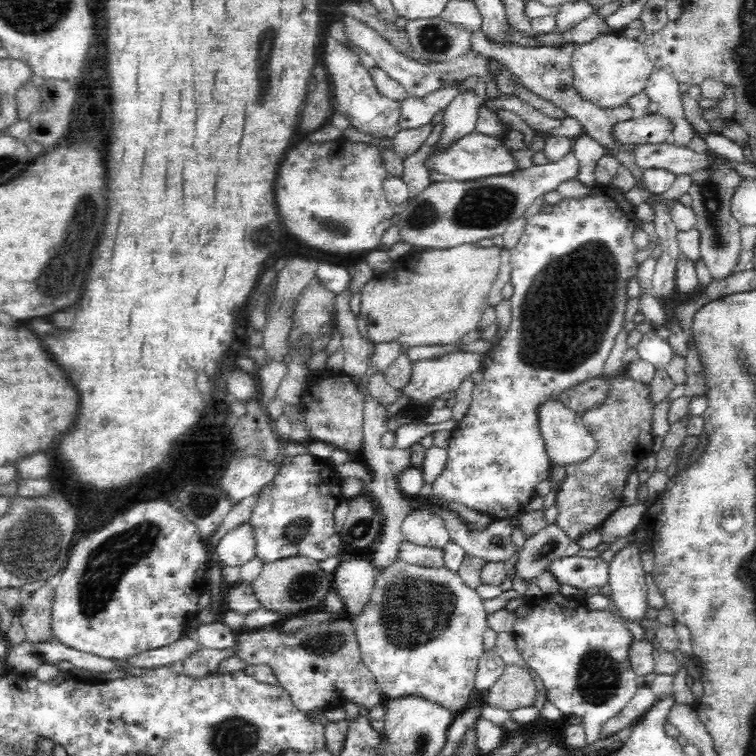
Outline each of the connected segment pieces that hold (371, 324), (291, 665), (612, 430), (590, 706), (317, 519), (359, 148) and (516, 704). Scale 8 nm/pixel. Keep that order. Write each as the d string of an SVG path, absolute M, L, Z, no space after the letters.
M472 243L448 249L412 252L397 260L394 270L374 274L360 294L361 314L366 320L370 343L396 340L409 347L456 344L480 324L482 314L490 306L488 295L500 270L500 250L496 245L483 247Z
M345 616L317 626L305 626L294 634L282 634L280 628L274 626L242 631L236 640L240 645L236 657L247 665L270 665L278 677L278 684L289 692L291 701L302 712L328 710L346 702L354 702L366 712L372 705L384 705L386 698L381 696L375 678L360 658L355 633Z
M626 369L602 379L607 388L605 397L580 414L595 440L595 449L586 460L564 465L566 478L562 480L556 496L556 524L572 541L578 541L580 536L600 529L615 518L622 507L630 472L635 470L640 460L656 452L660 442L652 433L652 410L655 406L650 399L650 386L653 382L636 380Z
M561 591L536 599L527 598L526 604L526 616L513 620L515 626L511 634L516 639L517 651L528 668L532 668L544 684L546 700L562 712L563 721L580 721L586 733L586 744L592 744L599 739L601 726L616 716L634 698L639 688L636 683L637 674L629 661L633 636L620 616L610 608L590 610L585 602L567 597Z
M310 452L284 458L274 480L258 493L256 504L248 520L254 530L255 552L258 560L267 566L291 557L307 557L318 563L328 558L338 557L342 552L341 537L334 528L334 510L342 499L341 488L342 480L336 470L326 466L323 460L314 457Z
M339 137L323 144L305 141L288 152L276 180L276 204L281 224L302 243L334 254L374 251L379 249L384 231L392 226L392 206L385 197L383 180L388 174L379 160L378 148L352 143Z
M506 666L500 678L486 691L488 704L507 711L533 706L537 694L530 673L518 666Z

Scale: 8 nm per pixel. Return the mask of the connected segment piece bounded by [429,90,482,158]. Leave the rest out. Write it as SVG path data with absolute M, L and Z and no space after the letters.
M466 90L456 95L444 109L443 128L438 144L432 148L429 158L444 153L456 141L474 130L478 119L478 106L482 101L472 90Z

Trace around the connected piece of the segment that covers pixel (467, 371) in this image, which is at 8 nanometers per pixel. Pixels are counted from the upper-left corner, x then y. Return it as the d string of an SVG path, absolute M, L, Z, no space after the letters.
M454 351L442 356L414 361L408 382L398 389L400 398L406 398L406 404L402 412L410 418L416 418L413 422L421 421L426 409L433 406L433 402L444 392L456 391L463 380L470 377L472 372L481 370L483 355L469 351Z

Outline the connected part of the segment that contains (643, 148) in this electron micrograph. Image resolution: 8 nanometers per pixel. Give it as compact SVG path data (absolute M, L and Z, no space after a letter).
M674 142L662 144L640 144L634 148L636 166L642 170L664 169L675 176L689 174L690 171L702 169L717 160L705 153L696 153L687 147L681 147Z

